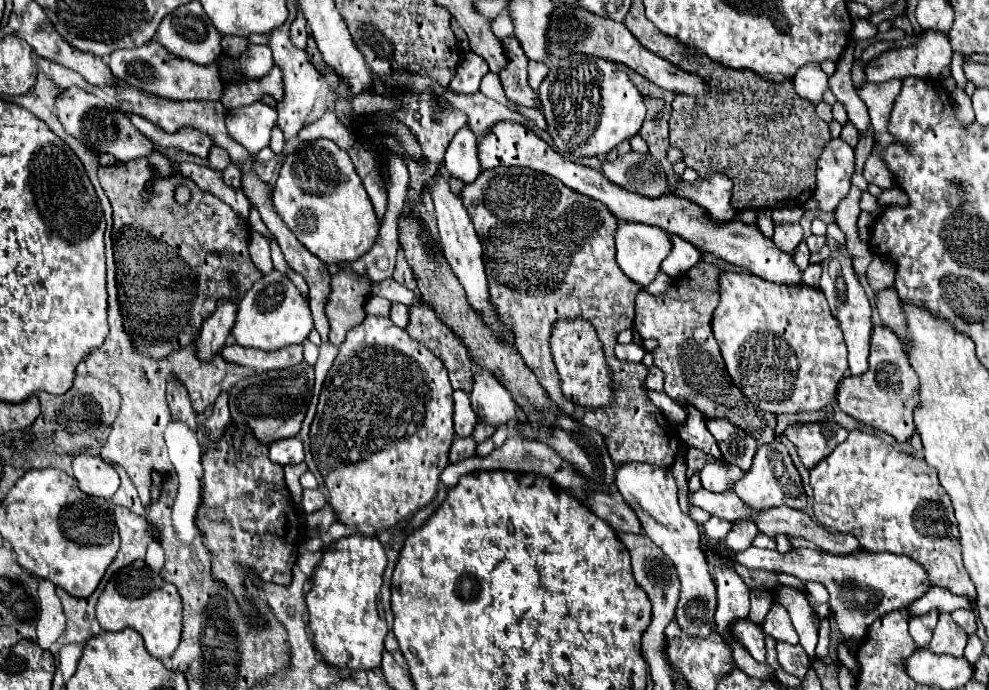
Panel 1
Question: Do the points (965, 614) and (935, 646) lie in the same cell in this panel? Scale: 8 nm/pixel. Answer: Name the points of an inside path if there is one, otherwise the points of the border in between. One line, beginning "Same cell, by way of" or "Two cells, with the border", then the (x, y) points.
Two cells, with the border (951, 614), (952, 619), (956, 621), (957, 626), (960, 626), (961, 630), (966, 631), (966, 633), (969, 636)

